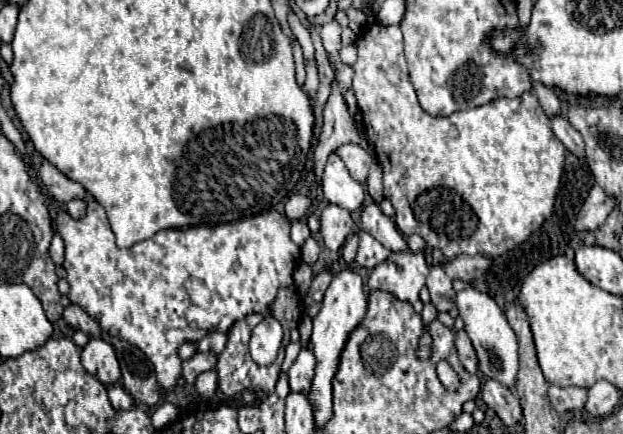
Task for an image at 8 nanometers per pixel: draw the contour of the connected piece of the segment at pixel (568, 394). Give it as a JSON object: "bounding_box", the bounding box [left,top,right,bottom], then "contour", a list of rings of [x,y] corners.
{"bounding_box":[549,387,587,413],"contour":[[[549,387],[549,399],[557,413],[579,411],[587,401],[587,389],[583,387]]]}

